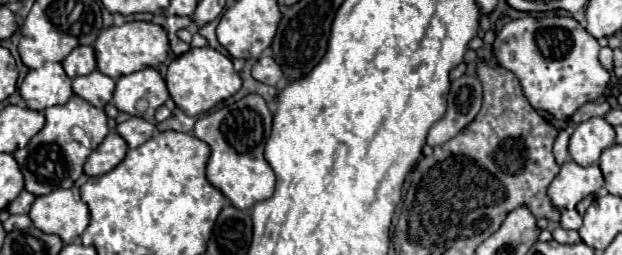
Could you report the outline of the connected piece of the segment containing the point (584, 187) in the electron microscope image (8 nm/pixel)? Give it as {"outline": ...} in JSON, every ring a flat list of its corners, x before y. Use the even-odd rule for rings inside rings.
{"outline":[[573,160,565,162,559,174,547,188,547,196,557,208,573,210,579,200,589,194,597,194,603,188,603,174,597,164,593,166,579,166]]}

